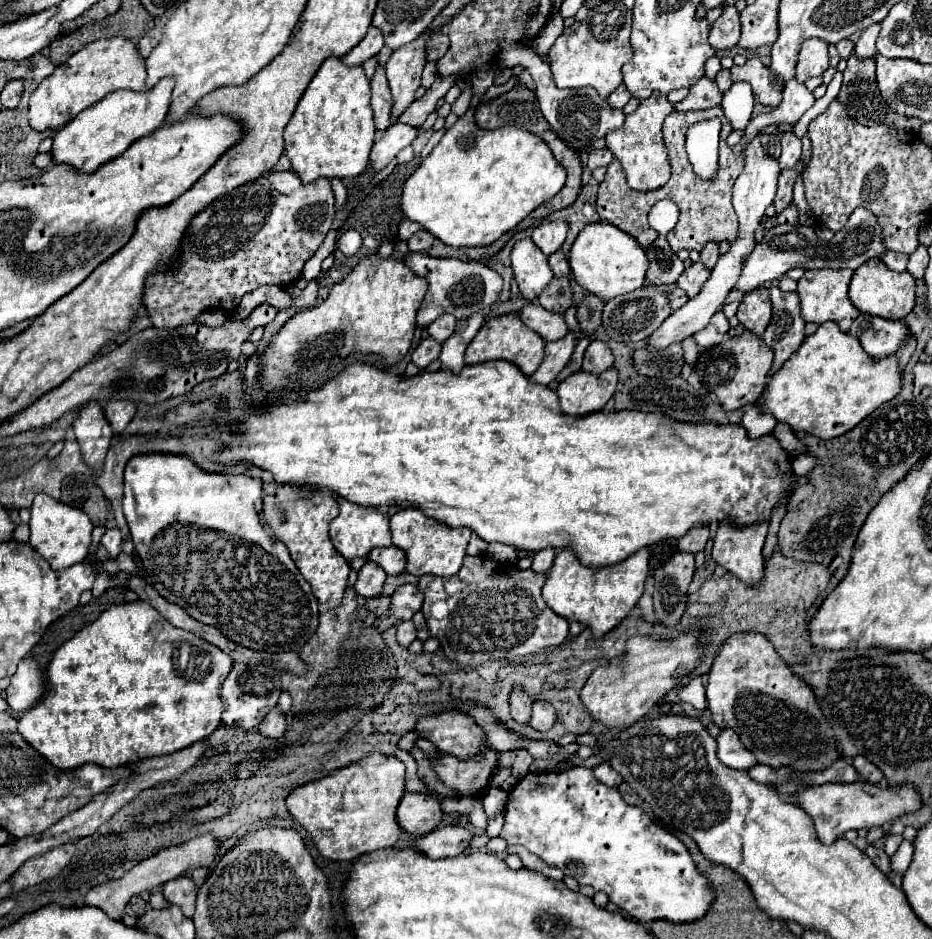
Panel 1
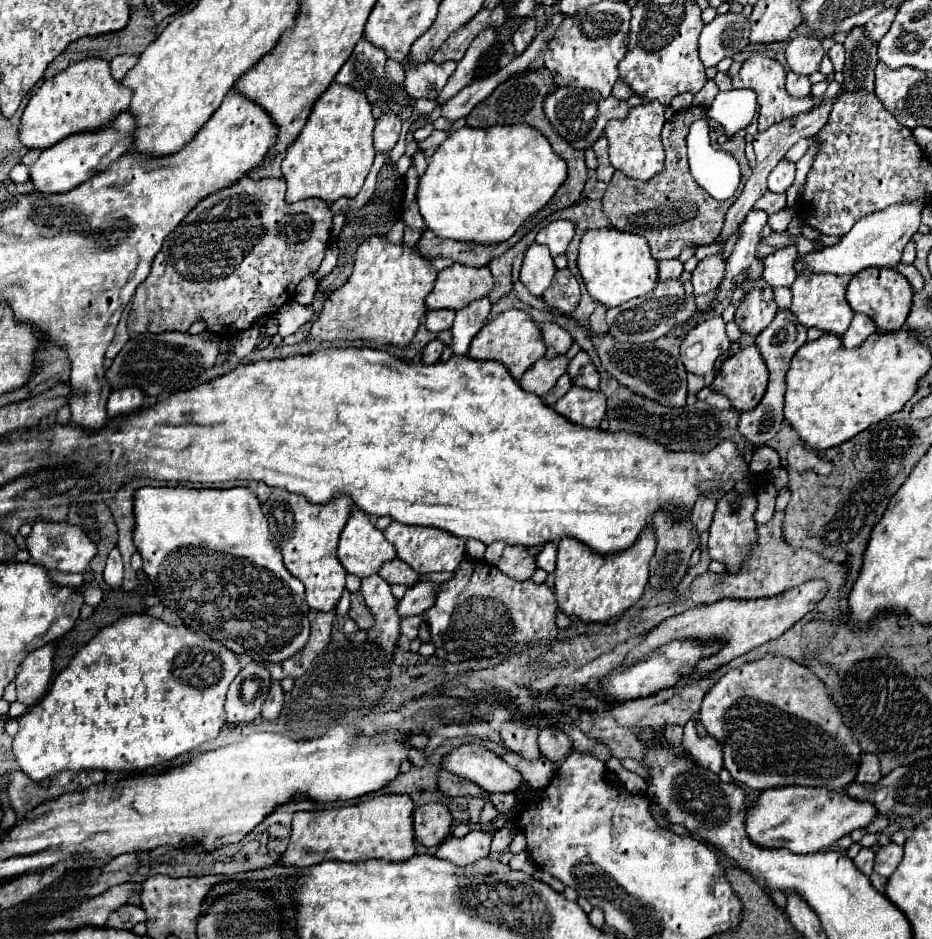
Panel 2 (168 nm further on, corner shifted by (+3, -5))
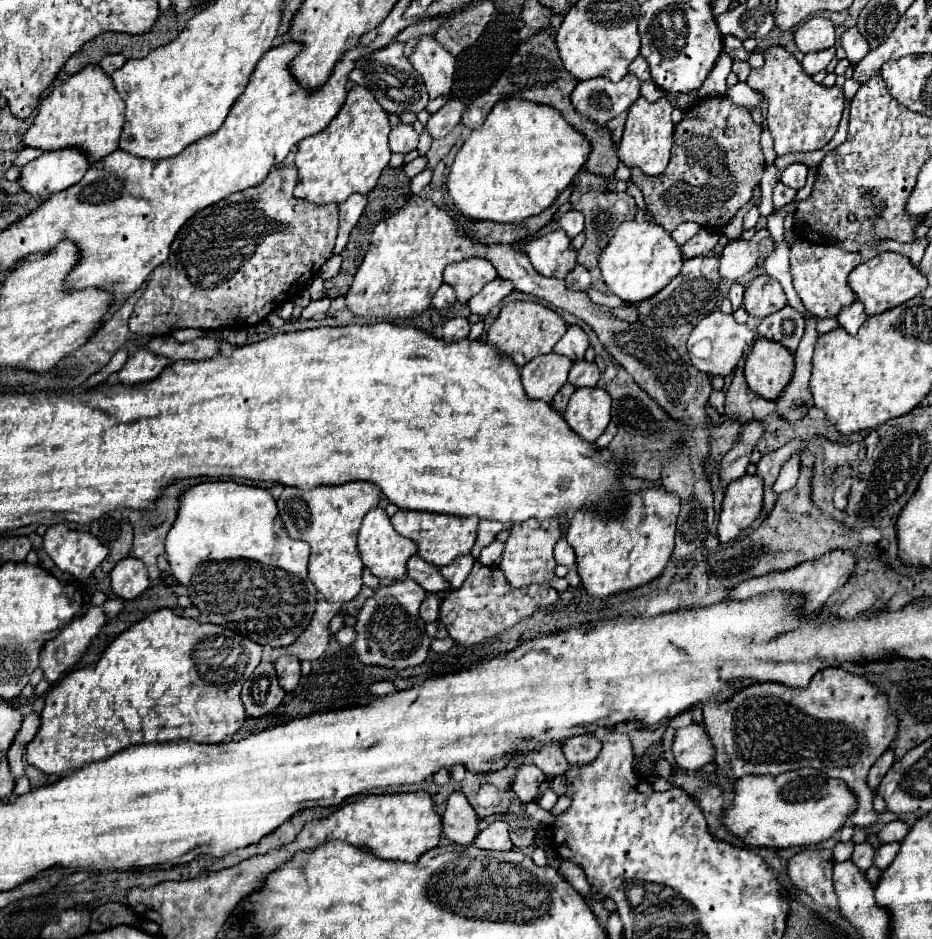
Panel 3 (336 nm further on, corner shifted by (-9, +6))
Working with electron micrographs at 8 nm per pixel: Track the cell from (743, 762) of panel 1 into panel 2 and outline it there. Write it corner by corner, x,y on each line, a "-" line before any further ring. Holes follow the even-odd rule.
693,719
684,726
682,748
698,764
702,764
704,768
710,768
712,772
718,774
724,768
724,752
722,752
722,746
712,736
699,737
695,726

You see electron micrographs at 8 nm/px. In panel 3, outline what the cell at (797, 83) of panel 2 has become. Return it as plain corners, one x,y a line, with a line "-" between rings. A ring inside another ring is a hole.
830,47
830,49
824,49
824,51
816,51
816,53
806,53
804,55
804,61
802,61
802,67
808,75
814,75
822,69
828,67
828,63
834,59
836,55
836,49

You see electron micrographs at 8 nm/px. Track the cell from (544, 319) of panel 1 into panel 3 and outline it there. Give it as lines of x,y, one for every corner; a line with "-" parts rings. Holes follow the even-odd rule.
570,325
564,337
554,345
554,353
564,355
572,361
582,361
586,349
588,349
588,337
578,325

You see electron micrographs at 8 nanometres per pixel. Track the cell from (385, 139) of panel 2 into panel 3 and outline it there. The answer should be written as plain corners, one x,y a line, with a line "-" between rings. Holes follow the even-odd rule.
400,123
398,127
392,129
390,133
390,151
392,153
410,153
418,147
418,133
414,131
412,125
406,125
406,123

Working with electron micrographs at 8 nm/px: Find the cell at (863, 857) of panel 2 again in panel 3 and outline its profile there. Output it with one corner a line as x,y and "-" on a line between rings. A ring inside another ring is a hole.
858,843
854,847
854,853
852,853
852,863
860,869
860,871
866,871
868,867
872,867
872,859
874,859
874,847
870,843

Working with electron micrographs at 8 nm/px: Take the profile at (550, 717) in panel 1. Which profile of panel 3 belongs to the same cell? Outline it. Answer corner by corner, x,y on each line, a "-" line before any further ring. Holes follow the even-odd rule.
594,735
570,737
562,747
568,763
572,763
572,765
588,765
588,763
592,763
598,757
600,749
602,749
602,743

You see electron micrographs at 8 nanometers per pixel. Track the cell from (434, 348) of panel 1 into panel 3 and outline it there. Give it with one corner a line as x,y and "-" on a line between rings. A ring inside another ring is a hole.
456,317
456,319
448,319
444,323
444,329
442,329
442,339
444,341
460,341
460,339
466,339
470,333
470,321
468,319
462,319
462,317

